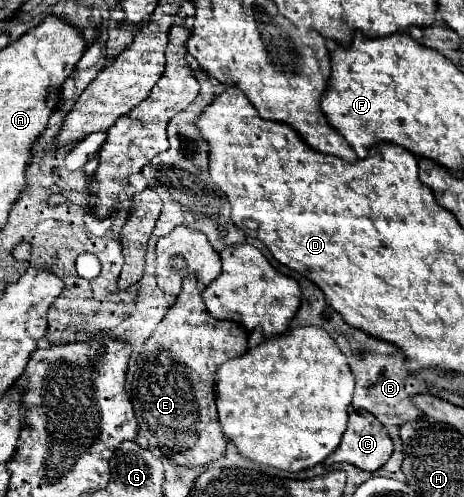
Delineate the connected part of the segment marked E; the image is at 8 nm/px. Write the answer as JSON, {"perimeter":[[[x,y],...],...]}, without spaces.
{"perimeter":[[[187,276],[183,280],[183,290],[177,296],[177,302],[167,310],[151,338],[143,344],[143,350],[137,358],[137,368],[133,372],[129,398],[133,404],[139,430],[149,440],[151,448],[167,452],[169,458],[181,466],[205,466],[225,454],[227,438],[223,436],[217,408],[215,408],[215,372],[229,358],[241,356],[247,352],[247,330],[231,320],[215,320],[201,300],[197,290],[197,278]]]}

